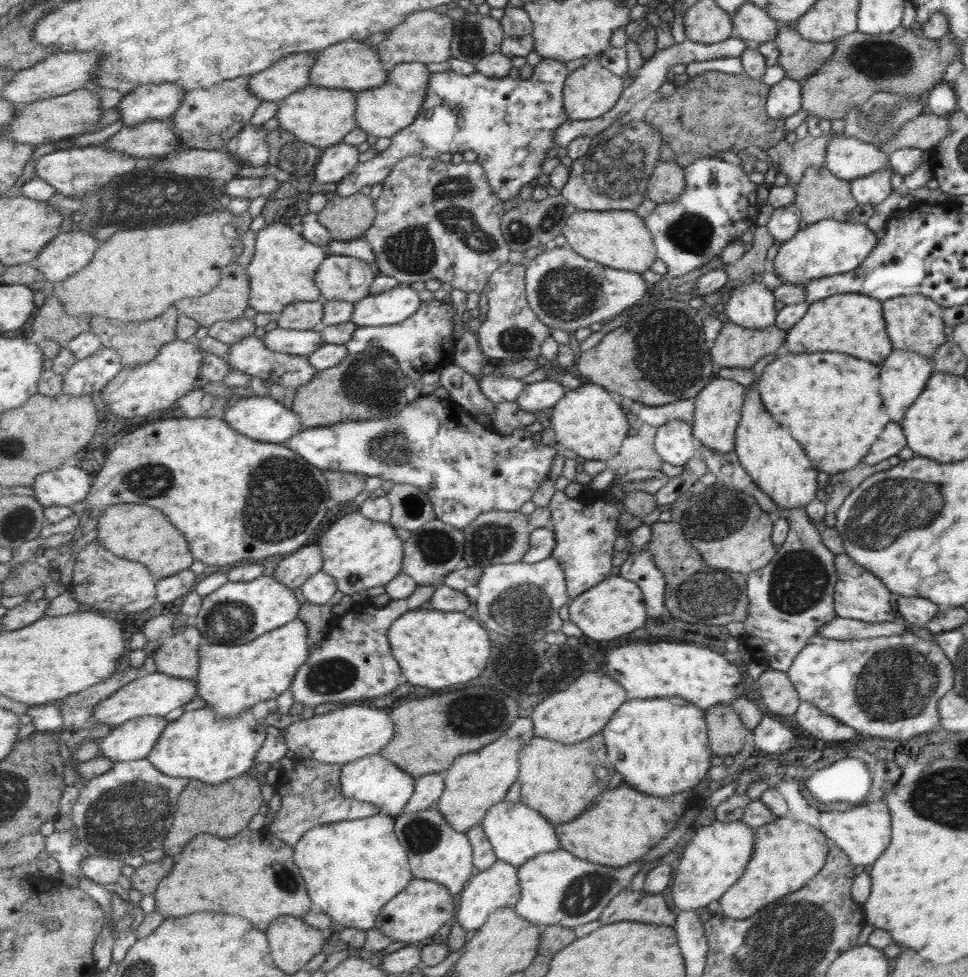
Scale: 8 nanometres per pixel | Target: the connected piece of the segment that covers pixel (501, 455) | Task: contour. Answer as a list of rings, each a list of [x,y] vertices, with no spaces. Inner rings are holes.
[[[421,395],[398,414],[304,428],[286,445],[302,454],[308,462],[324,470],[364,473],[368,478],[378,477],[395,484],[418,486],[433,500],[438,519],[464,530],[481,514],[487,512],[519,512],[550,479],[558,450],[542,443],[536,445],[532,435],[527,426],[504,435],[500,430],[493,430],[492,425],[480,424],[470,410],[466,410],[450,398],[434,399],[428,395]]]

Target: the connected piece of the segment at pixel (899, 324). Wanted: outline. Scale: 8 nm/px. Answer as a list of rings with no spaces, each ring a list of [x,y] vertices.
[[[923,294],[895,296],[882,301],[886,331],[893,348],[911,350],[933,362],[936,349],[946,343],[949,331],[944,326],[943,308]]]

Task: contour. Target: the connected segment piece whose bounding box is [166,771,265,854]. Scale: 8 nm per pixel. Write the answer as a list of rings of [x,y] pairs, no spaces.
[[[254,771],[222,784],[208,784],[203,780],[193,779],[180,796],[176,826],[168,834],[166,848],[172,854],[180,854],[202,832],[223,836],[226,839],[235,837],[240,832],[249,829],[248,824],[254,820],[254,816],[264,805],[262,784],[256,779]]]

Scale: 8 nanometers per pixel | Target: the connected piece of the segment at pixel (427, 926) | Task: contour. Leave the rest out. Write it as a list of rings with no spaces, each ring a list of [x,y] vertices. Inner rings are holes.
[[[417,878],[403,893],[389,902],[379,914],[377,928],[396,941],[423,945],[438,940],[438,932],[446,922],[456,920],[456,898],[443,883]]]

